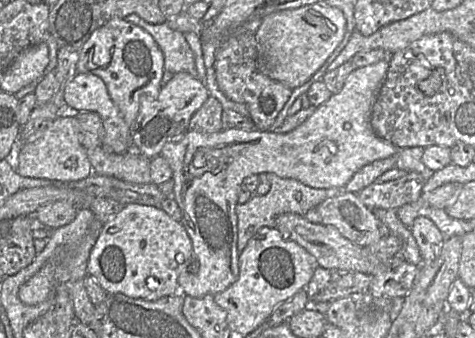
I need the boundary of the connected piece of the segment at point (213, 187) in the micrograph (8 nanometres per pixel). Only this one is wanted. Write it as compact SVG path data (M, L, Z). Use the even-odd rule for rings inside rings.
M390 57L375 64L360 67L351 72L341 91L332 94L301 125L285 134L260 130L221 130L203 133L187 130L181 136L164 145L161 155L172 169L174 182L173 199L181 213L193 246L193 263L178 277L179 291L184 295L202 297L216 295L232 285L239 277L239 256L237 250L236 206L241 185L245 178L262 173L274 173L282 178L298 180L313 188L343 189L353 175L363 166L376 160L394 156L398 147L376 136L371 126L371 114L378 92L386 78Z

